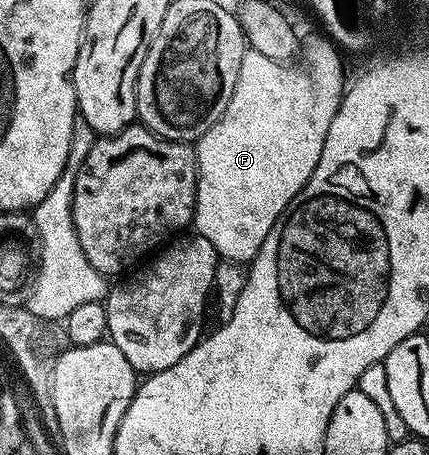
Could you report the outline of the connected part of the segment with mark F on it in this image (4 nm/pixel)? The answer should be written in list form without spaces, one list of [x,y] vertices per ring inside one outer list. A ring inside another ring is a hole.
[[[311,38],[307,42],[306,39],[305,45],[301,50],[303,67],[300,70],[295,67],[295,64],[274,62],[273,60],[269,60],[269,56],[261,56],[261,52],[250,48],[244,49],[243,59],[241,60],[241,72],[237,72],[237,84],[233,88],[233,96],[229,100],[229,108],[225,108],[223,118],[217,120],[217,124],[213,124],[213,128],[209,128],[209,132],[202,134],[198,142],[194,143],[195,166],[199,170],[199,179],[195,185],[195,216],[193,226],[198,234],[205,236],[205,240],[209,240],[209,244],[213,244],[213,248],[219,254],[220,259],[250,264],[257,256],[261,244],[265,244],[265,236],[269,236],[273,224],[277,224],[277,220],[283,215],[287,205],[295,199],[297,192],[301,192],[301,188],[305,188],[305,184],[313,176],[313,168],[317,168],[317,160],[321,160],[321,148],[325,144],[325,136],[329,132],[329,124],[339,110],[339,102],[345,93],[343,62],[339,59],[339,56],[341,56],[340,51],[330,41],[323,38],[322,40]]]

